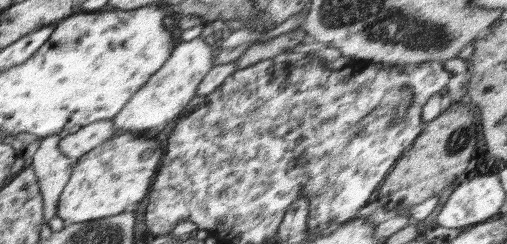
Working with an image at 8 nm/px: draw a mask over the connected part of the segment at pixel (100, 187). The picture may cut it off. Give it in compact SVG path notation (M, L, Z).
M120 133L120 137L104 141L103 145L76 161L70 179L61 191L56 217L64 223L74 224L120 215L135 208L150 189L160 157L160 143L154 139L140 139L132 137L132 133Z

